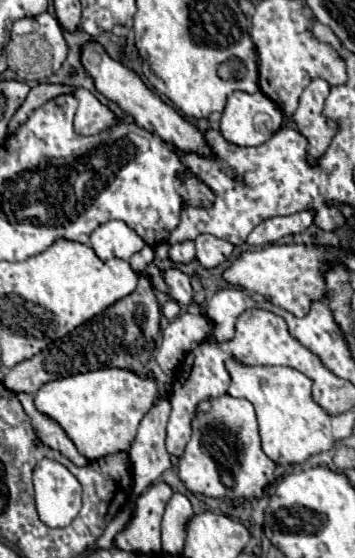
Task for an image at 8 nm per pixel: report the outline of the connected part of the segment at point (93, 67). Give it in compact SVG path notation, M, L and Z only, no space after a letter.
M87 42L81 48L81 64L87 70L87 74L93 78L95 88L111 102L115 102L123 112L127 112L129 116L133 116L135 124L139 124L141 128L145 128L147 132L155 132L163 142L173 144L175 148L183 150L183 152L197 152L197 154L211 154L211 148L205 144L201 130L197 130L191 122L187 122L183 116L179 116L171 106L167 106L165 102L161 102L161 98L151 92L141 78L137 76L135 70L123 66L121 62L113 60L105 48L99 42Z

